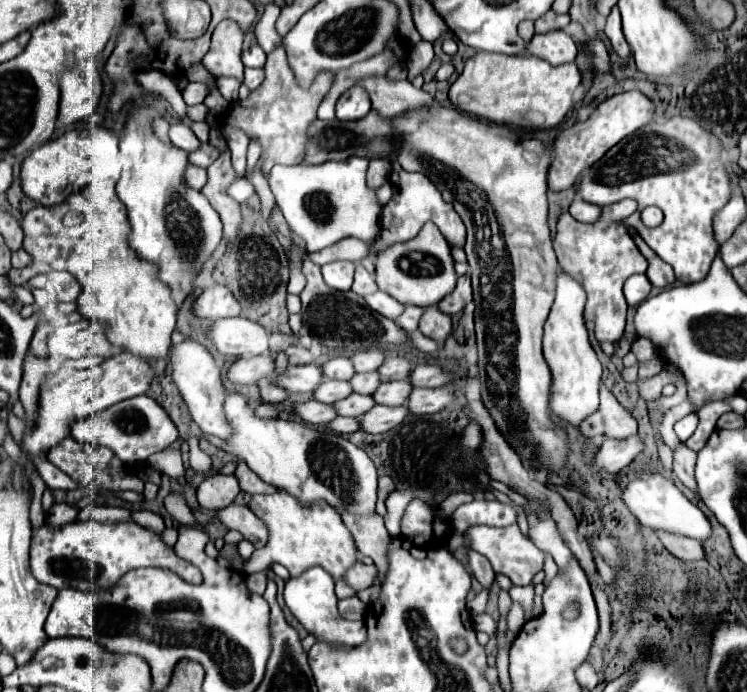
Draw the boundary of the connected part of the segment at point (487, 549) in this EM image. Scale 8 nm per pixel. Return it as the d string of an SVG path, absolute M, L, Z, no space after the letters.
M475 524L475 526L469 526L469 530L463 534L463 538L469 542L469 548L473 548L479 554L483 554L491 562L495 572L509 576L513 584L527 586L527 584L531 584L533 576L539 570L543 570L545 552L539 550L529 538L525 538L517 524L515 526L507 526L507 528L493 528L493 526Z

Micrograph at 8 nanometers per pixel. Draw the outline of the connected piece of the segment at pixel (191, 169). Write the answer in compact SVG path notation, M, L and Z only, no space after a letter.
M187 164L185 168L185 182L195 188L195 190L201 190L207 182L207 170L205 168L199 168L199 166L193 166L193 164Z

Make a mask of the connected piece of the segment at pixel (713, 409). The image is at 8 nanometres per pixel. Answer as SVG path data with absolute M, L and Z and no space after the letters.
M709 402L703 408L697 410L699 414L699 426L695 430L695 434L685 442L685 446L689 446L691 450L701 450L709 438L709 434L715 430L717 426L717 418L725 412L731 412L731 408L725 402Z

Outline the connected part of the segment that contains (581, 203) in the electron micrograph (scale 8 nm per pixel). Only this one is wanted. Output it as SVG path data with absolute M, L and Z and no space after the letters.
M575 198L571 208L569 208L569 214L579 220L579 222L585 222L585 224L591 224L591 222L597 222L597 218L601 216L601 208L599 206L593 206L581 198Z

